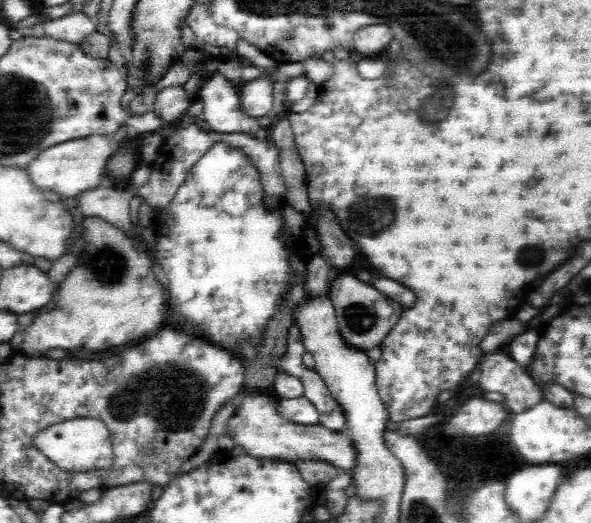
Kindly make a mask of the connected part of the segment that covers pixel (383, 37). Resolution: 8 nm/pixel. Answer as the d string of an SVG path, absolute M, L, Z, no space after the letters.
M384 24L363 27L354 34L354 53L363 58L380 57L385 49L388 49L393 34Z

